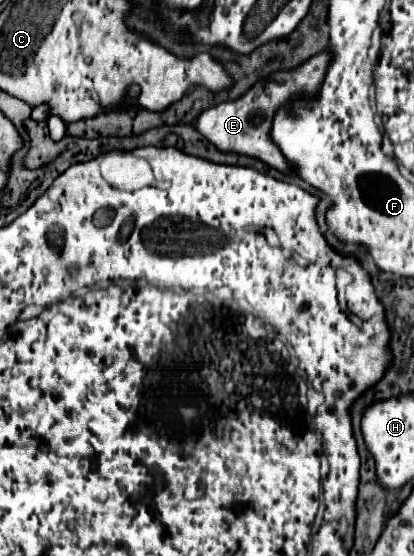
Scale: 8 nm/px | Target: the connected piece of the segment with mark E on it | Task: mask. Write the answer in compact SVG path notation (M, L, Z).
M322 53L322 55L310 57L308 61L304 61L302 65L298 65L292 71L272 73L270 77L266 77L266 79L258 81L254 87L250 87L240 99L220 103L220 105L210 107L204 113L200 113L200 117L196 119L196 131L200 135L204 135L210 143L214 143L224 153L240 153L240 155L256 157L278 171L290 173L288 161L284 159L280 149L270 139L272 117L274 117L276 109L280 105L284 105L288 99L292 99L296 93L302 93L302 91L310 93L310 95L316 93L324 79L328 61L330 61L330 55Z

